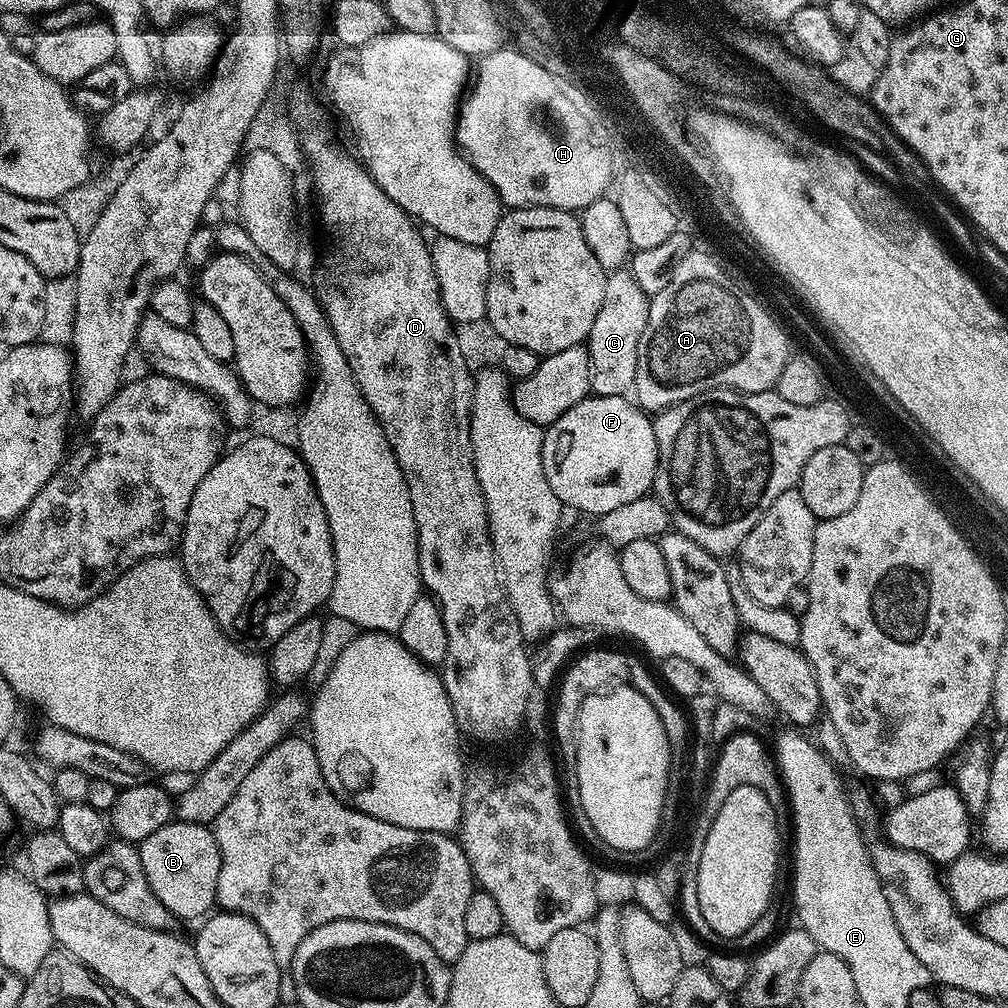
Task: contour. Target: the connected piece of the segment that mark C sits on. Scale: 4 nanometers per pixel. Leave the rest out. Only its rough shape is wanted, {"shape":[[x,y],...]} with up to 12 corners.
{"shape":[[607,273],[586,341],[592,392],[628,396],[650,298]]}

